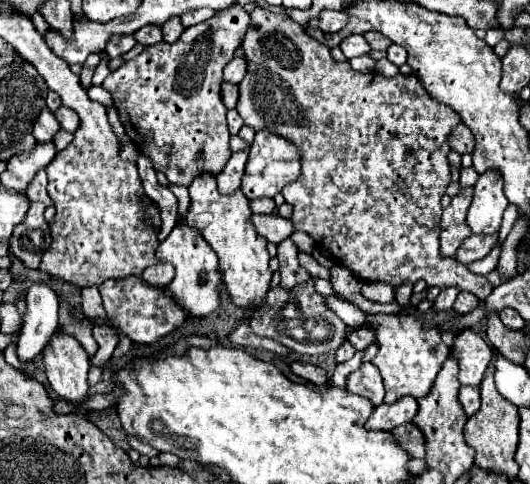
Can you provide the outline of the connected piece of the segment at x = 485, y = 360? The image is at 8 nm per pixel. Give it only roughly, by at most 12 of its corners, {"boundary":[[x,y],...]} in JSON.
{"boundary":[[472,329],[456,335],[452,351],[460,383],[478,387],[492,347]]}

